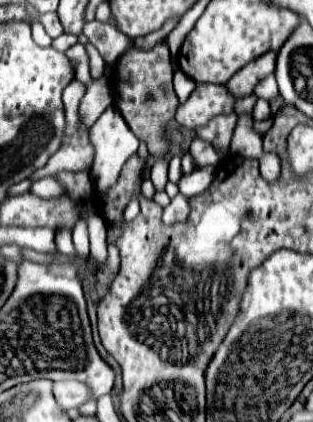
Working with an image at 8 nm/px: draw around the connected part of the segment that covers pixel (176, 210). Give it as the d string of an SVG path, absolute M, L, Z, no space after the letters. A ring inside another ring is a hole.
M179 192L175 198L171 198L169 206L163 208L163 222L165 224L181 222L181 220L185 220L189 216L189 210L191 210L189 208L189 198Z

